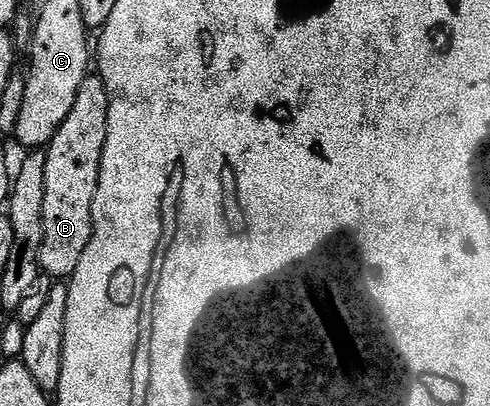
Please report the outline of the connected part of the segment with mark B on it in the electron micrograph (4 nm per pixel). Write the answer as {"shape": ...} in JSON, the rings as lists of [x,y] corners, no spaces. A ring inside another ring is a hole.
{"shape":[[[100,75],[85,77],[79,94],[75,94],[75,106],[67,114],[63,126],[47,146],[47,194],[43,202],[43,242],[39,268],[50,278],[68,278],[73,275],[87,242],[93,233],[93,203],[99,186],[99,170],[103,158],[103,146],[107,142],[107,114],[109,99],[107,86]]]}

